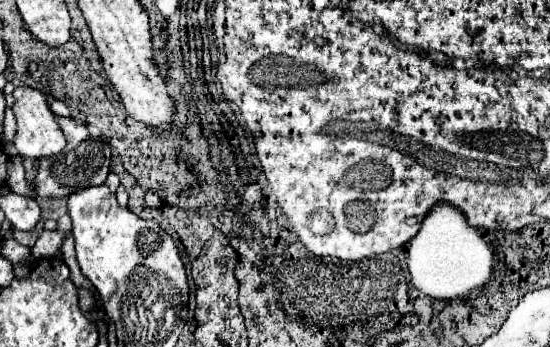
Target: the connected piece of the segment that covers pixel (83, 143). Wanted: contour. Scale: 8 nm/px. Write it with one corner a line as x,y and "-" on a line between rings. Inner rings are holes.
58,118
58,124
66,136
66,146
54,156
36,160
36,176
30,180
34,194
44,198
64,198
78,190
104,184
110,172
110,144
102,138
94,138
84,124
76,124
72,118

